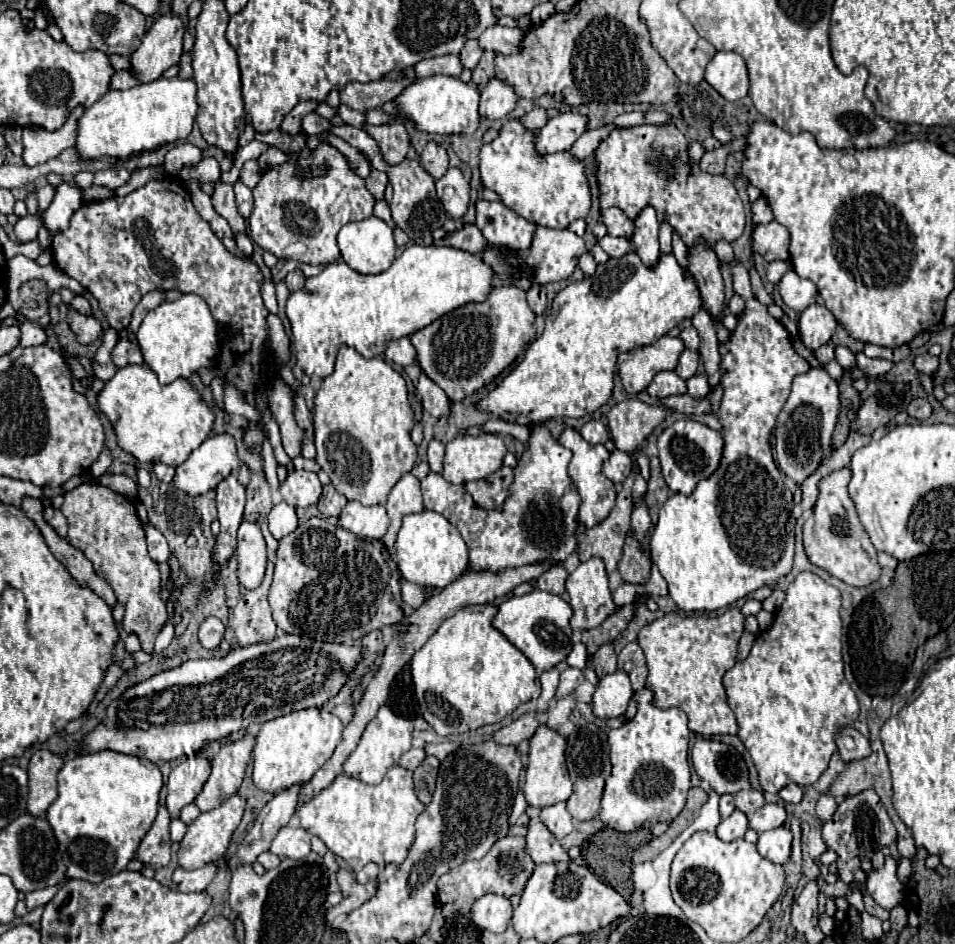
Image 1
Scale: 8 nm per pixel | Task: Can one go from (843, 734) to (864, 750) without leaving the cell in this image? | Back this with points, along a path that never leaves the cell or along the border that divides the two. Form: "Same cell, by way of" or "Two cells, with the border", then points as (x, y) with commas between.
Same cell, by way of (853, 732)

